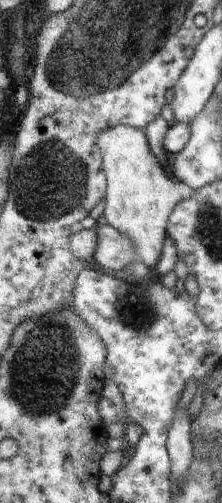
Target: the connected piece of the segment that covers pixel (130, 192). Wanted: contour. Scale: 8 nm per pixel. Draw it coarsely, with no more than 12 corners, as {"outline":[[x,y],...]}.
{"outline":[[130,125],[95,138],[107,180],[102,222],[150,267],[174,207],[172,180]]}

